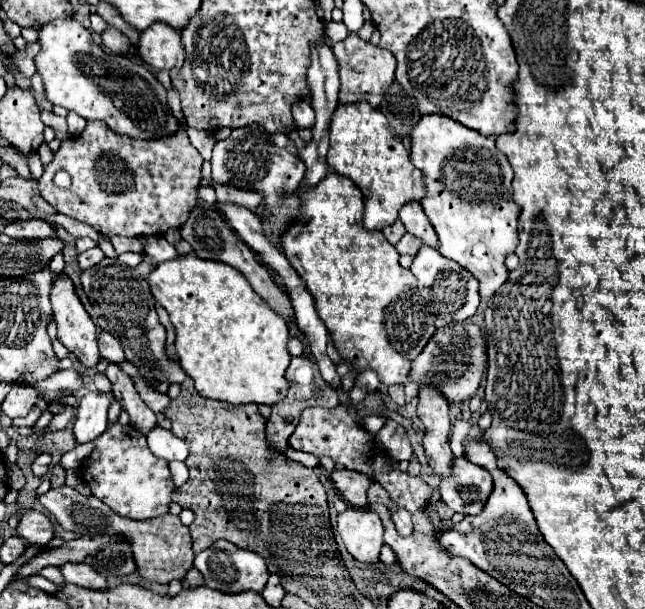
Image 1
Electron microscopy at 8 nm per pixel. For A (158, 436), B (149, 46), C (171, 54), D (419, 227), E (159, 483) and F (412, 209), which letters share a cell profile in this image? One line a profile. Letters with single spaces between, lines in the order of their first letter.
A
B C
D F
E

